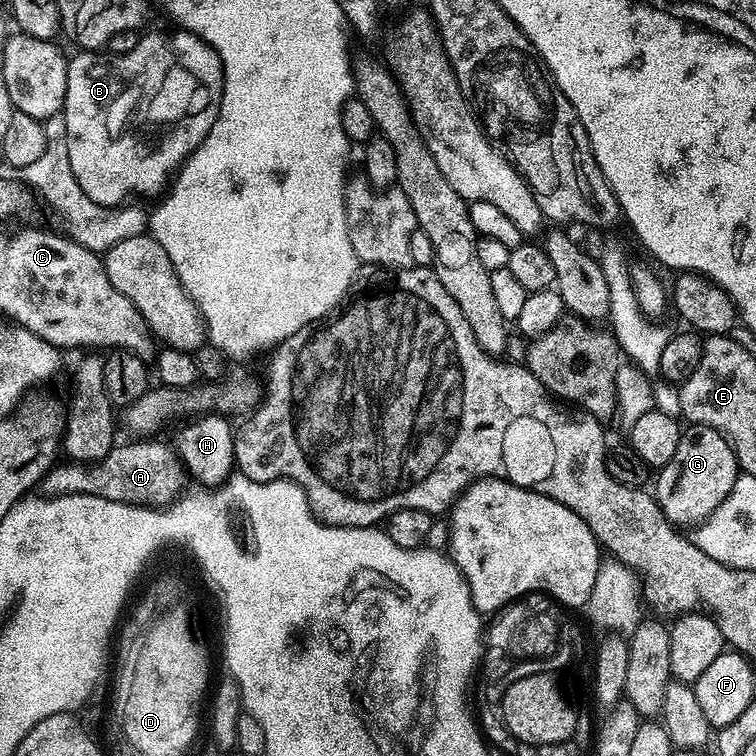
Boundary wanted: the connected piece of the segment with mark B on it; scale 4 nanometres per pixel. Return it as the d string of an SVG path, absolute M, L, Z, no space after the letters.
M175 30L176 32L148 32L145 31L140 37L138 46L134 46L134 50L126 50L124 54L105 54L100 50L80 50L75 54L76 57L71 57L68 60L68 77L66 78L66 98L64 99L63 117L66 122L66 146L70 150L70 170L74 170L74 178L78 182L78 186L82 186L82 190L90 199L96 204L103 204L105 206L120 206L125 202L131 201L133 198L140 198L136 196L152 196L155 192L163 193L166 185L175 177L179 167L188 159L188 155L194 152L206 138L206 134L210 130L210 126L214 126L214 122L218 118L218 110L222 102L222 90L224 89L224 71L222 70L222 62L218 58L218 54L209 46L202 38L198 38L193 32L186 32L183 30Z

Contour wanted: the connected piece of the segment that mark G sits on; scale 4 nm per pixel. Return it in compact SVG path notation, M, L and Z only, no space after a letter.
M705 424L685 427L678 438L678 447L674 449L674 458L670 458L670 462L666 462L666 466L655 473L656 504L674 526L699 525L701 520L718 510L739 475L740 463L736 461L730 442L721 432Z

